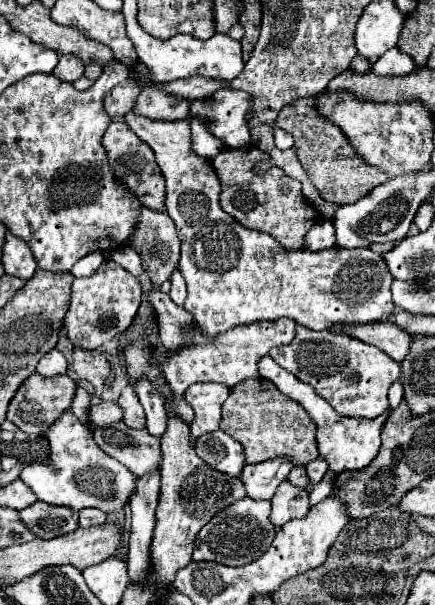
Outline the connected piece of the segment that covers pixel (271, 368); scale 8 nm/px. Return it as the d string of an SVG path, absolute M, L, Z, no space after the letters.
M264 356L260 360L260 376L274 382L286 396L298 400L298 404L312 416L312 420L318 428L316 442L318 442L320 456L324 456L328 460L328 466L334 474L340 474L346 470L362 470L370 464L370 460L374 460L374 456L378 454L378 448L380 448L380 430L382 430L382 424L386 422L386 418L390 414L390 408L372 420L352 420L352 418L340 416L334 408L324 404L322 398L318 398L314 388L310 388L308 384L300 382L294 374L280 368L270 356Z

